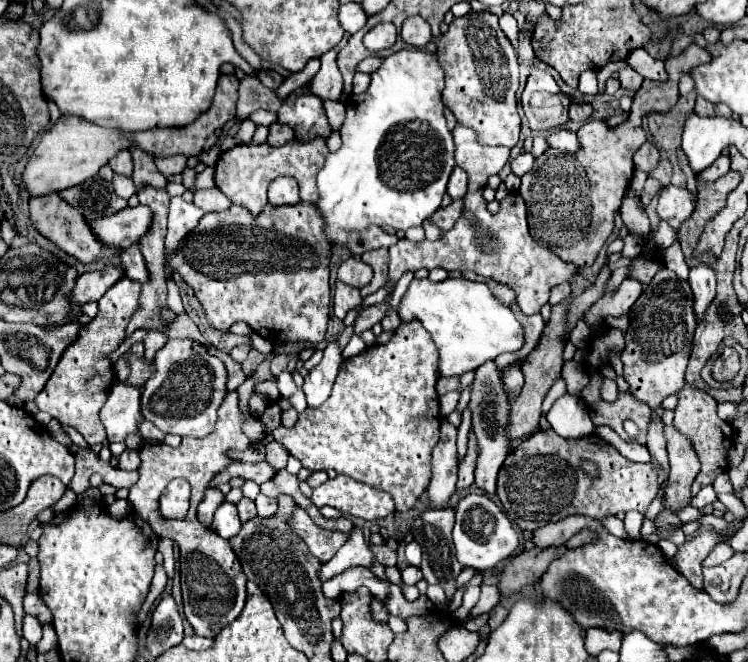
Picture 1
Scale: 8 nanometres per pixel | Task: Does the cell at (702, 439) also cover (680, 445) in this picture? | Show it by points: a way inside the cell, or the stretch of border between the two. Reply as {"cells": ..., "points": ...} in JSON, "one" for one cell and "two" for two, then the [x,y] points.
{"cells":"two","points":[[673,426],[683,435],[687,435],[692,441],[692,446],[694,446],[701,462],[699,474],[695,477],[692,484],[692,496]]}

